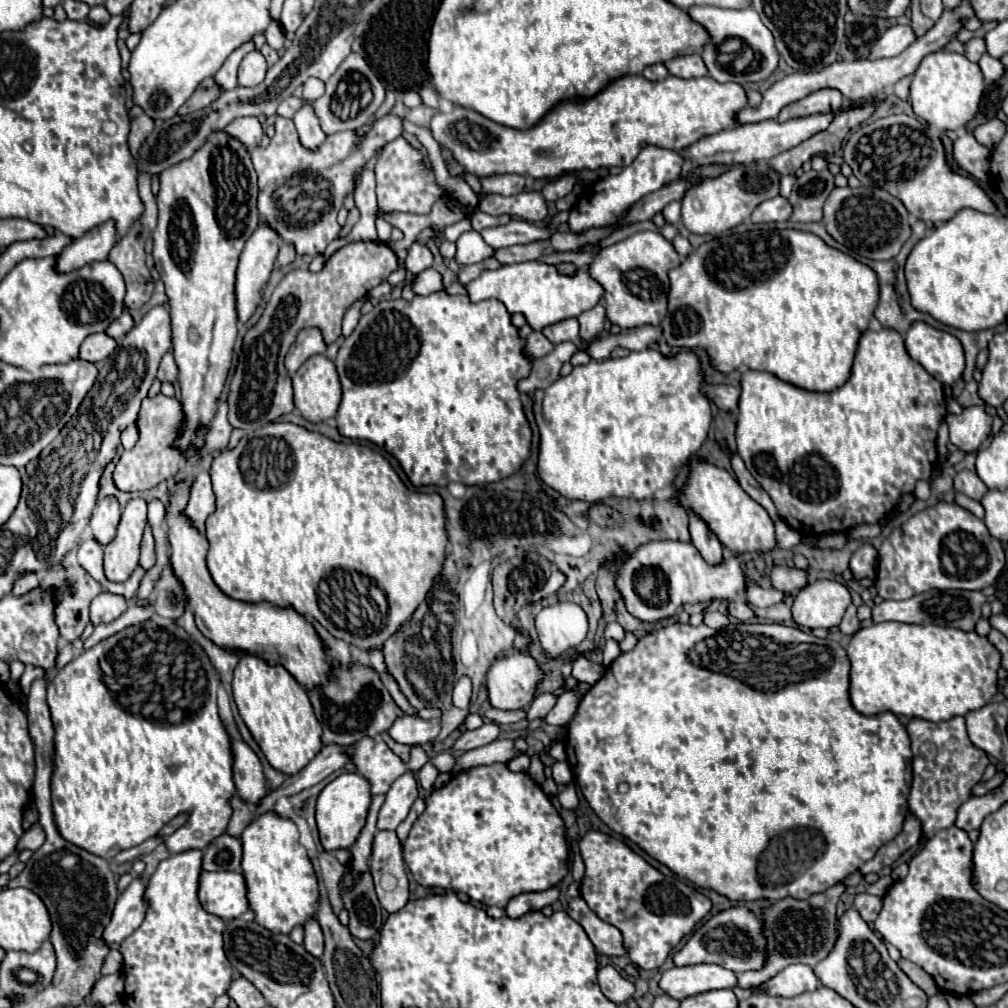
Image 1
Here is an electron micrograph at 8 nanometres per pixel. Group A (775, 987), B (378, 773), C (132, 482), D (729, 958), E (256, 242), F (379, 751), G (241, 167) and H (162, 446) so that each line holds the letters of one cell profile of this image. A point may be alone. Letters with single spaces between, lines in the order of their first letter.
A
B F
C H
D
E
G

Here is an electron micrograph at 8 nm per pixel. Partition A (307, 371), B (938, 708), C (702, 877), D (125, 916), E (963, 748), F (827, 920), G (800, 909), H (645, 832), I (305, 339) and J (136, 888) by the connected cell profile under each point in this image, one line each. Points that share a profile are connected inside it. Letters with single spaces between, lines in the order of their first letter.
A
B
C H
D J
E
F G
I

